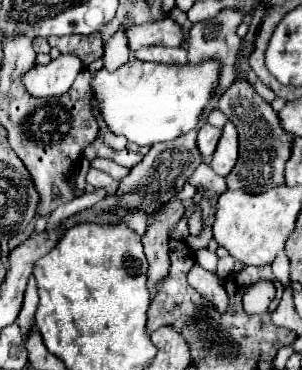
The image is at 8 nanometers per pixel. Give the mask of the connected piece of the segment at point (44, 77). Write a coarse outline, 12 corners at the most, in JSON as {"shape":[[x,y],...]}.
{"shape":[[60,55],[24,73],[22,85],[34,97],[62,95],[82,63]]}

